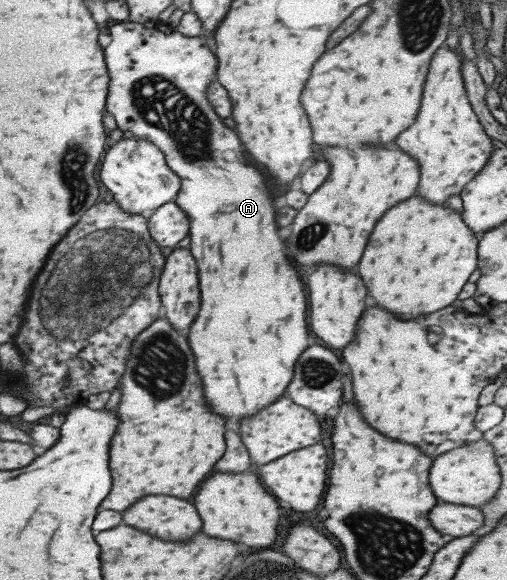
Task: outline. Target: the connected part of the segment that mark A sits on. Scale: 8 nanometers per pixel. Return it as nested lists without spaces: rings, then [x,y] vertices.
[[[149,20],[144,23],[136,23],[133,21],[119,21],[119,23],[108,27],[111,41],[103,48],[103,58],[105,58],[105,66],[107,66],[107,76],[109,76],[109,86],[107,86],[107,100],[105,100],[105,110],[115,118],[117,128],[119,130],[127,130],[131,132],[131,136],[141,138],[141,140],[149,140],[153,142],[159,151],[163,153],[166,165],[179,177],[180,188],[174,198],[174,204],[181,208],[182,212],[189,220],[189,247],[188,250],[191,256],[195,259],[196,270],[199,270],[199,290],[201,290],[201,308],[197,318],[193,319],[188,330],[185,333],[186,342],[193,356],[195,356],[195,370],[201,378],[203,384],[203,398],[205,404],[211,408],[211,412],[223,416],[223,418],[247,418],[253,416],[255,412],[259,412],[261,408],[265,408],[267,404],[273,404],[279,396],[283,395],[283,390],[287,388],[287,384],[291,382],[293,376],[293,364],[297,360],[297,356],[301,354],[307,346],[307,328],[305,328],[305,296],[301,290],[301,282],[297,280],[297,274],[291,266],[291,262],[283,256],[281,248],[283,242],[281,238],[275,234],[275,222],[273,222],[273,208],[271,204],[271,196],[269,196],[269,188],[265,186],[265,176],[259,172],[255,166],[249,166],[251,158],[243,156],[243,148],[241,148],[241,140],[239,140],[234,129],[223,124],[220,116],[217,116],[211,106],[207,104],[205,98],[205,86],[211,83],[211,76],[215,76],[215,55],[208,50],[205,37],[202,35],[183,36],[179,31],[175,30],[171,25],[159,20]]]

